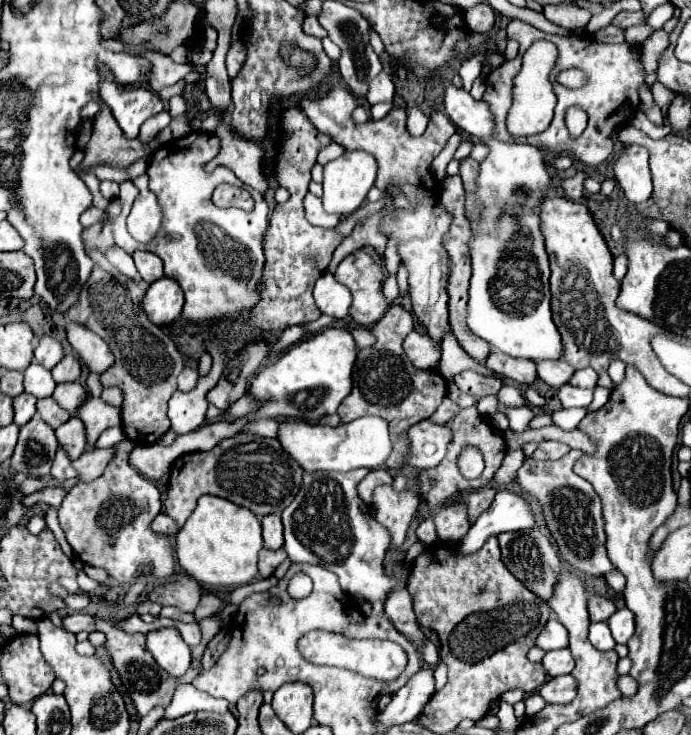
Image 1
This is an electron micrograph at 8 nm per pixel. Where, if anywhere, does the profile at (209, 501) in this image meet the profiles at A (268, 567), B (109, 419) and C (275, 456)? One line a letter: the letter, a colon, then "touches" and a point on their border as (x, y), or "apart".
A: touches (257, 563)
B: apart
C: touches (222, 498)

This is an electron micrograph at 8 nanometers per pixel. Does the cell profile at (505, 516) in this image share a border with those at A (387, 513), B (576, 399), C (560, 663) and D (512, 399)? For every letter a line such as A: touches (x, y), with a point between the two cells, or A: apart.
A: apart
B: apart
C: apart
D: apart

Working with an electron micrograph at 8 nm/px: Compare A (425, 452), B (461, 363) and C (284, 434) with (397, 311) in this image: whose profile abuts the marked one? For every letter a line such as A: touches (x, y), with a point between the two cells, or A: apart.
A: touches (407, 439)
B: touches (441, 374)
C: touches (388, 431)

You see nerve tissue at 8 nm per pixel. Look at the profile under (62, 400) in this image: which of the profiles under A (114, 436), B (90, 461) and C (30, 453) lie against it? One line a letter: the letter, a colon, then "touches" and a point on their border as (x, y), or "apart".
A: apart
B: apart
C: apart

